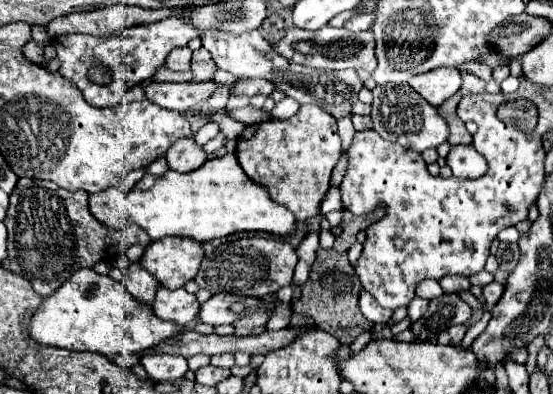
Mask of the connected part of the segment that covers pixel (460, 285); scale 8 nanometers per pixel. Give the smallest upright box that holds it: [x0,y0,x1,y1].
[440,276,470,292]

